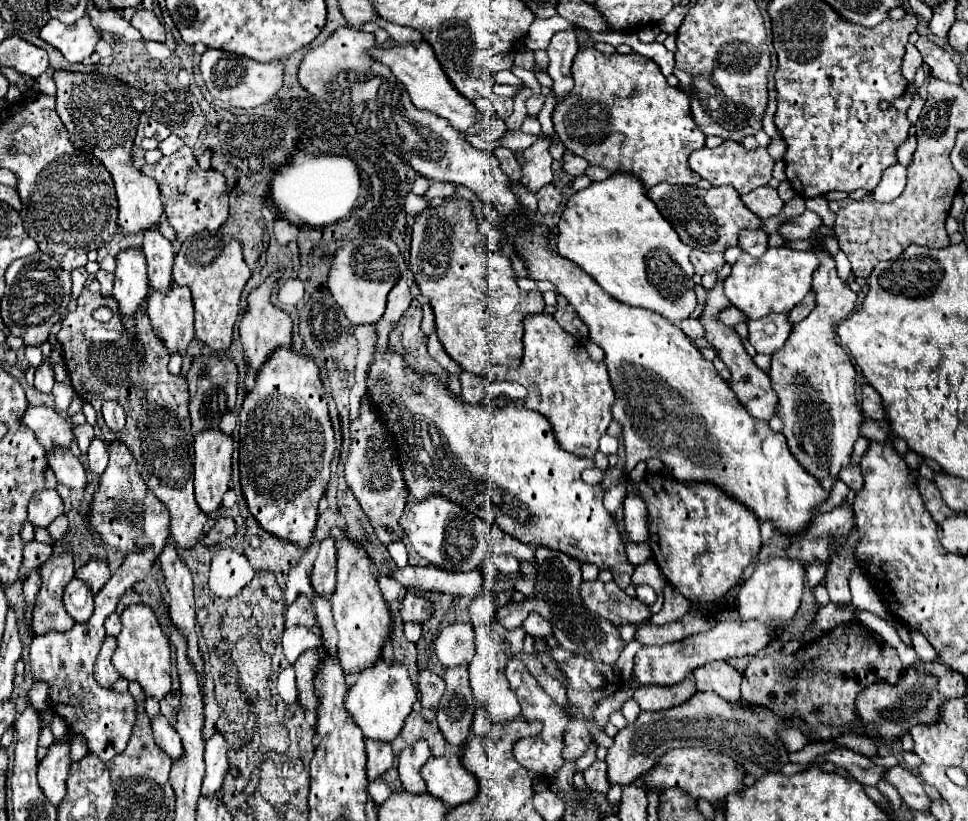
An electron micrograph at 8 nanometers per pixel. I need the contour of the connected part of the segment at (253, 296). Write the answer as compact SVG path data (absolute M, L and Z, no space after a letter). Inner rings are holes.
M276 272L276 276L268 276L268 280L252 290L246 298L248 308L240 320L240 340L244 344L246 362L254 368L254 372L260 370L260 366L266 362L266 358L278 348L278 346L290 346L292 344L292 318L288 312L280 310L272 304L272 288L282 278L282 272Z

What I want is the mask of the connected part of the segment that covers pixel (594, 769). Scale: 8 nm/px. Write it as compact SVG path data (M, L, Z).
M596 760L590 768L586 768L584 770L584 780L586 780L586 786L590 790L606 794L610 790L610 786L608 786L608 774L606 774L606 762Z

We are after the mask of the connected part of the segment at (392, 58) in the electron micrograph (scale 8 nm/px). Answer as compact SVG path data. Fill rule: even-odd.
M420 42L420 44L398 44L394 48L372 48L372 56L376 60L380 60L382 64L388 64L392 74L406 86L410 100L414 102L416 108L434 112L436 116L446 118L452 128L456 128L460 134L468 132L476 122L482 120L482 112L478 112L478 108L472 104L472 100L468 100L466 96L460 96L460 92L456 92L456 88L452 88L450 80L444 76L444 70L440 68L440 62L436 60L432 48L428 42Z

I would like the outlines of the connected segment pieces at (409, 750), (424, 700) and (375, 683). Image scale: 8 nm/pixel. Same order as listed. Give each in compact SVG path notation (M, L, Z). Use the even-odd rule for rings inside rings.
M416 740L416 744L406 746L400 752L398 774L400 774L404 790L408 790L412 794L424 794L426 792L426 784L420 776L420 768L428 762L430 756L432 756L432 752L430 752L426 740Z
M422 670L418 676L418 688L422 696L420 698L422 708L438 708L438 702L444 694L444 680L430 670Z
M378 658L378 662L360 672L358 682L348 690L346 710L350 712L352 720L360 726L366 738L392 742L400 734L400 728L404 726L406 716L412 712L416 700L418 688L412 684L408 668L402 662L386 664L382 658Z

